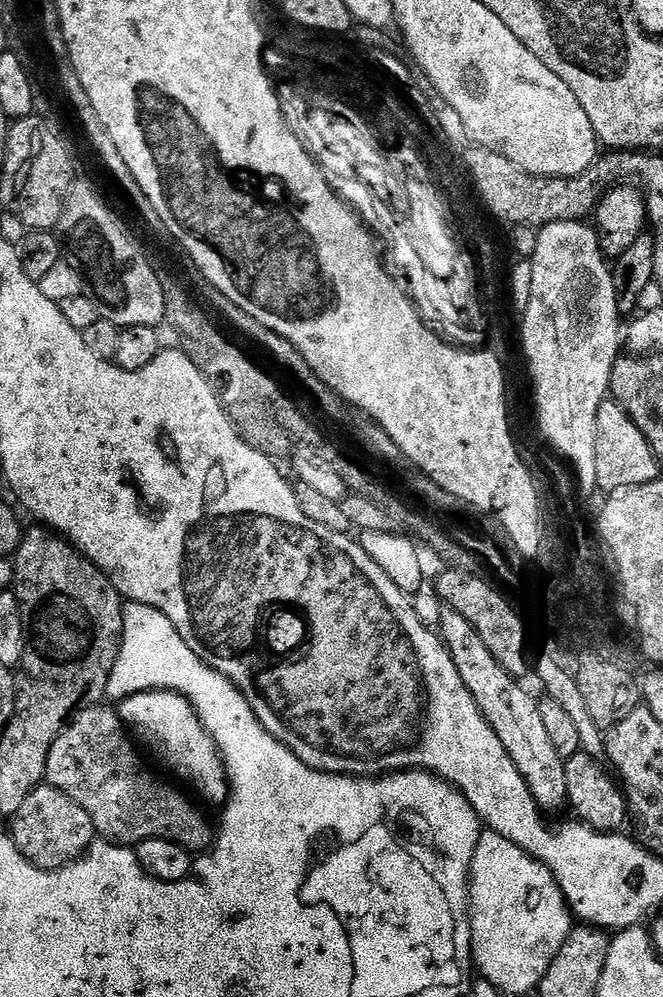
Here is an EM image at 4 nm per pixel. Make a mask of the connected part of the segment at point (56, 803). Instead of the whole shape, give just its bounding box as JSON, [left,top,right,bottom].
[10,786,98,868]

